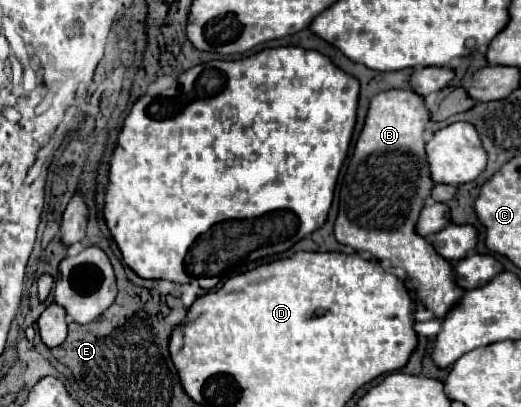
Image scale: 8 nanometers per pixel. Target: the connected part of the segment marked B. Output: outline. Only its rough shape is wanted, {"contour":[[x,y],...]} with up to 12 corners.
{"contour":[[410,89],[370,99],[334,237],[416,281],[442,319],[464,289],[416,235],[434,187],[430,113]]}

